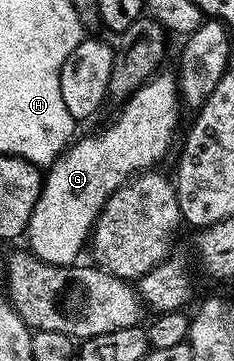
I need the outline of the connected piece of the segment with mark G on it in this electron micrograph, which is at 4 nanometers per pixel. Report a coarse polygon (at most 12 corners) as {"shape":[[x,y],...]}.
{"shape":[[175,74],[123,100],[44,175],[27,250],[71,267],[100,210],[157,166],[180,123]]}

